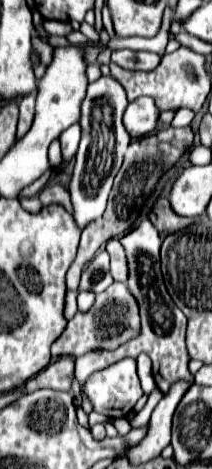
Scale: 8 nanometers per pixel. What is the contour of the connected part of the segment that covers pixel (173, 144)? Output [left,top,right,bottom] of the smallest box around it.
[65,125,193,320]

